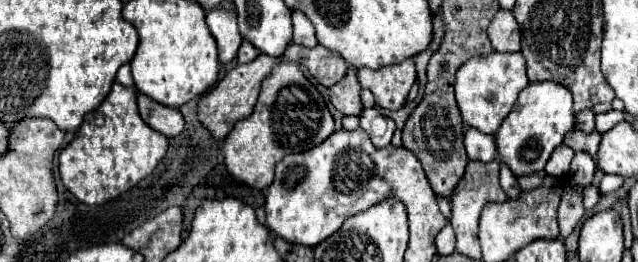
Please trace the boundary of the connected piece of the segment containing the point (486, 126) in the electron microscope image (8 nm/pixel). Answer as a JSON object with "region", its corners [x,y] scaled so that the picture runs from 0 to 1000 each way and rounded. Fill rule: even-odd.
{"region":[[[771,198],[762,221],[740,221],[715,282],[715,389],[721,412],[721,443],[734,481],[759,511],[777,511],[781,481],[809,397],[815,344],[821,344],[824,328],[828,328],[824,237],[815,198],[806,206]]]}

